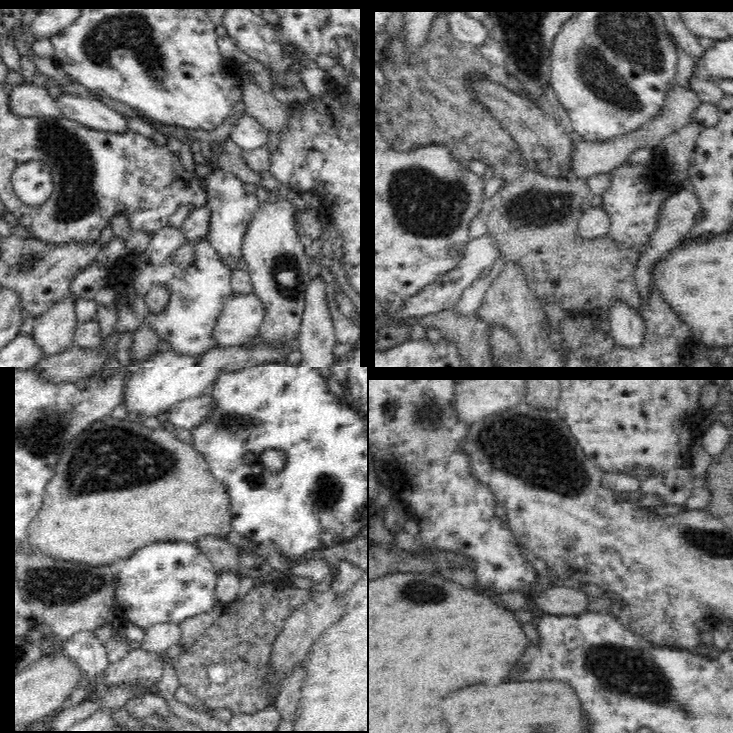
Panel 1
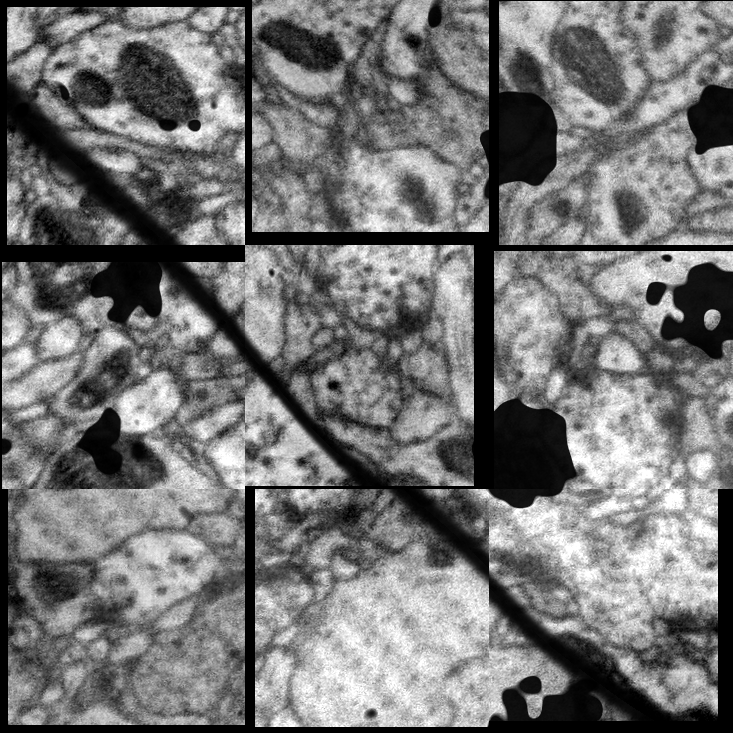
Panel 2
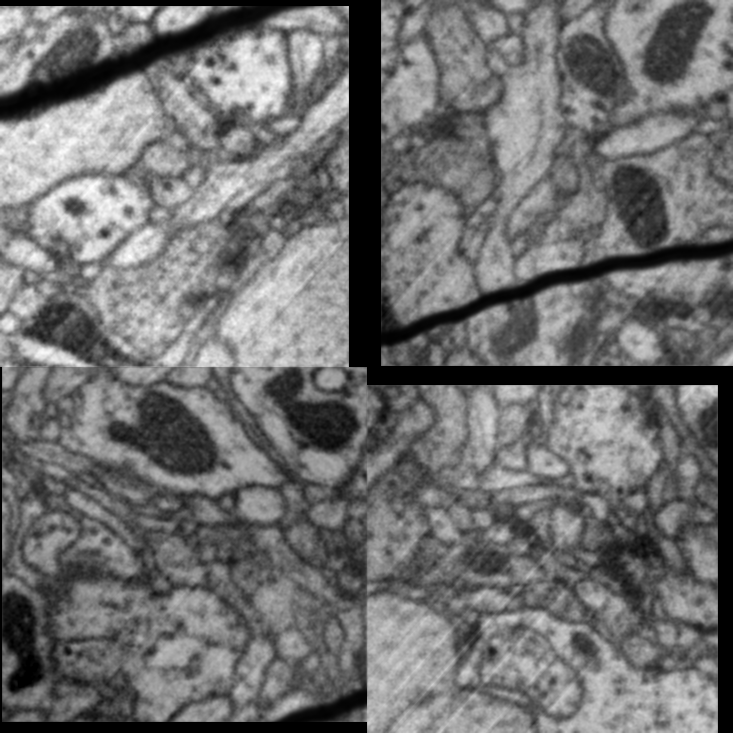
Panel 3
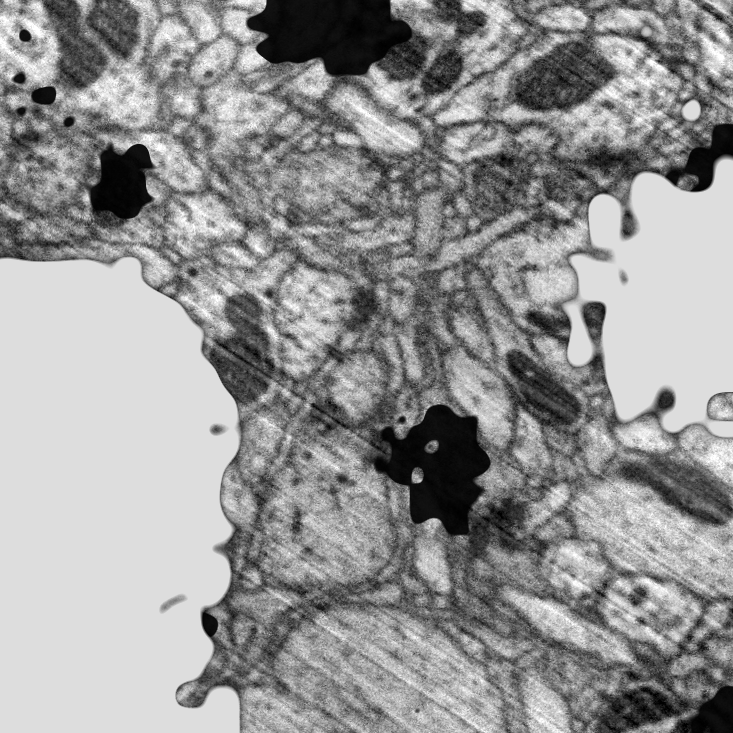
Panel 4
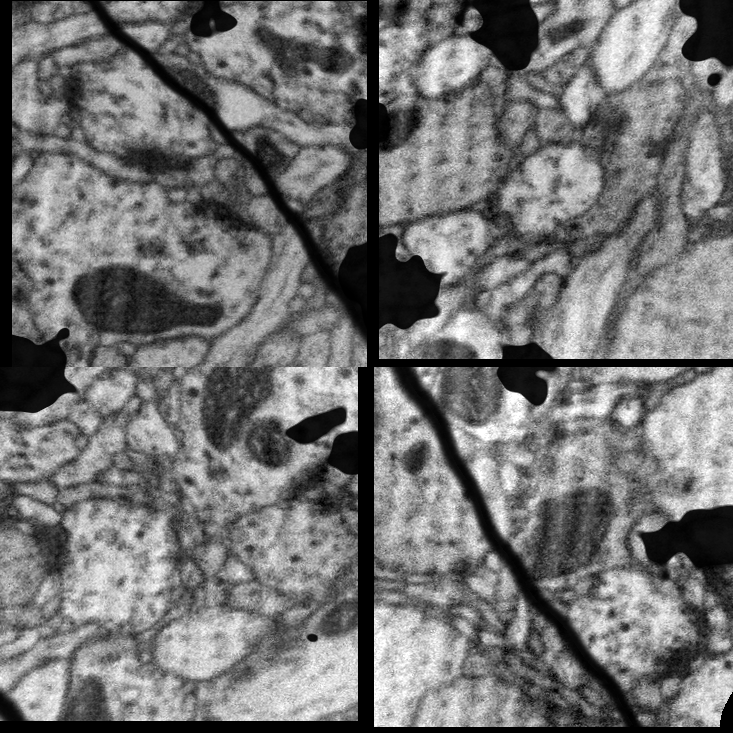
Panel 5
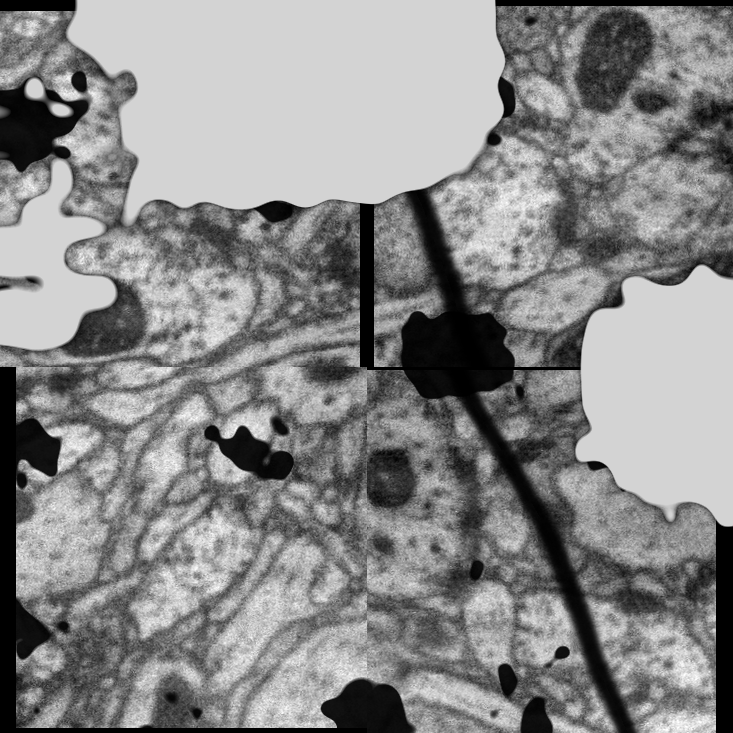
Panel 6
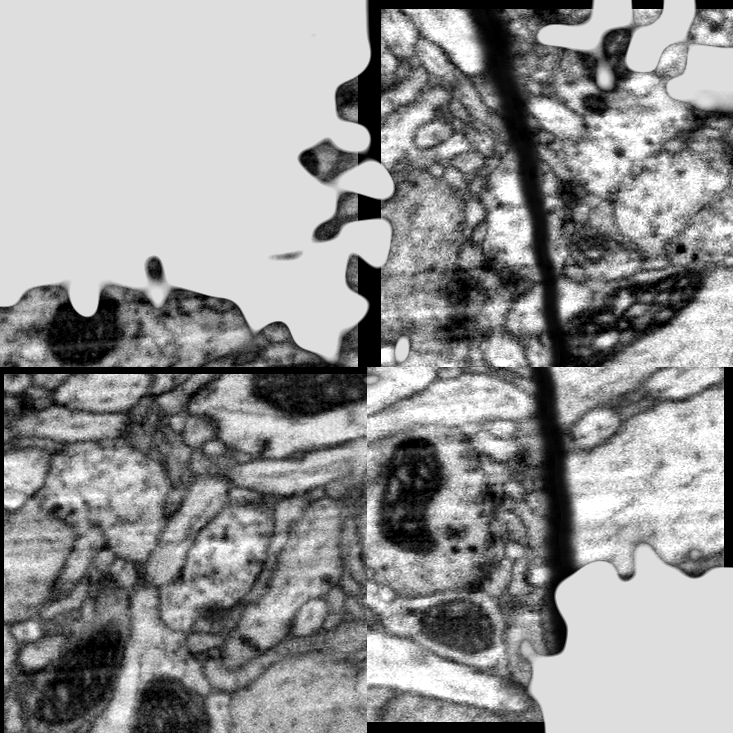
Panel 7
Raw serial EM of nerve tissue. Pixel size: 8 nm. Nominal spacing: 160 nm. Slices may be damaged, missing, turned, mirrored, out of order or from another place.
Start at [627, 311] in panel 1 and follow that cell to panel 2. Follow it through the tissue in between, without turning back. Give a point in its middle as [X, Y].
[615, 354]

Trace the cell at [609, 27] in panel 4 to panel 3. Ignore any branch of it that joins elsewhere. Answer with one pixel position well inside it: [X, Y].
[146, 370]

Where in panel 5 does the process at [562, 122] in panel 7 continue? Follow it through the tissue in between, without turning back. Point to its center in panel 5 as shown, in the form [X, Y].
[147, 434]

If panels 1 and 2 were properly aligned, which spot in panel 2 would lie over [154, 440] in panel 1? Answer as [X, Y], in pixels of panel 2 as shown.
[152, 446]

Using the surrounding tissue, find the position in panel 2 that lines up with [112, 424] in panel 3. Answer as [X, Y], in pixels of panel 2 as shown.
[89, 94]

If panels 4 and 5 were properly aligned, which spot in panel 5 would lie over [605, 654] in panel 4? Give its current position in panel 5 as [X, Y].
[513, 274]

